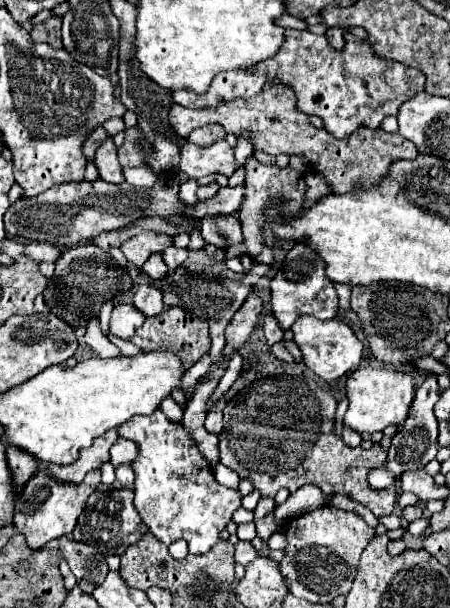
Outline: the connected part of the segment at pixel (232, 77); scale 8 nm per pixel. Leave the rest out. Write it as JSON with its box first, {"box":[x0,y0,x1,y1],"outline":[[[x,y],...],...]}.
{"box":[172,30,426,138],"outline":[[[286,30],[286,42],[282,50],[274,58],[260,62],[254,70],[232,70],[218,74],[206,94],[196,96],[190,90],[176,90],[172,92],[172,98],[186,108],[200,108],[200,104],[196,104],[198,98],[208,102],[204,106],[220,106],[234,98],[250,98],[258,94],[268,80],[292,86],[302,112],[320,116],[326,130],[330,130],[336,138],[346,138],[358,126],[378,128],[386,116],[398,114],[398,108],[406,100],[424,90],[426,78],[416,68],[378,58],[378,54],[370,50],[370,44],[356,38],[354,34],[346,34],[344,48],[336,50],[328,44],[326,34],[318,36],[308,30]]]}

